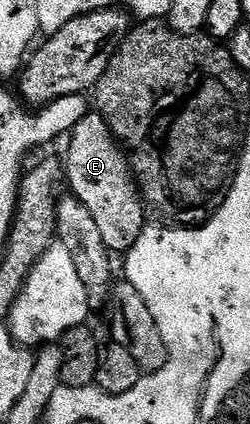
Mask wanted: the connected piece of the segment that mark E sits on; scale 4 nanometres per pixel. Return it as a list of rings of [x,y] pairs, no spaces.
[[[89,112],[84,118],[77,120],[77,124],[71,130],[66,142],[65,182],[70,193],[74,194],[77,200],[81,200],[81,204],[85,204],[85,208],[89,208],[98,230],[101,231],[101,237],[105,239],[105,248],[109,248],[112,255],[126,255],[127,251],[133,248],[133,244],[137,244],[143,231],[145,203],[139,192],[135,171],[127,161],[127,155],[122,145],[115,139],[115,134],[109,128],[109,124],[97,112]]]

